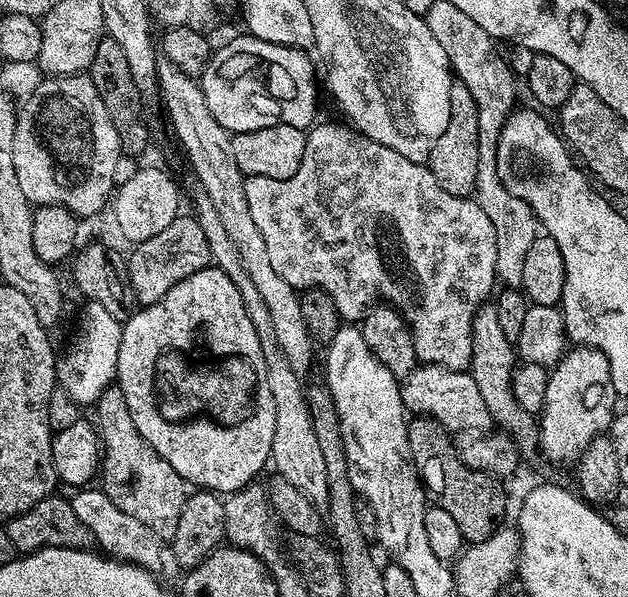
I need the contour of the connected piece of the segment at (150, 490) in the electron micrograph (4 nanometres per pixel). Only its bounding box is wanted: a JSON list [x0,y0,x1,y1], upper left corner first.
[94,386,190,538]

